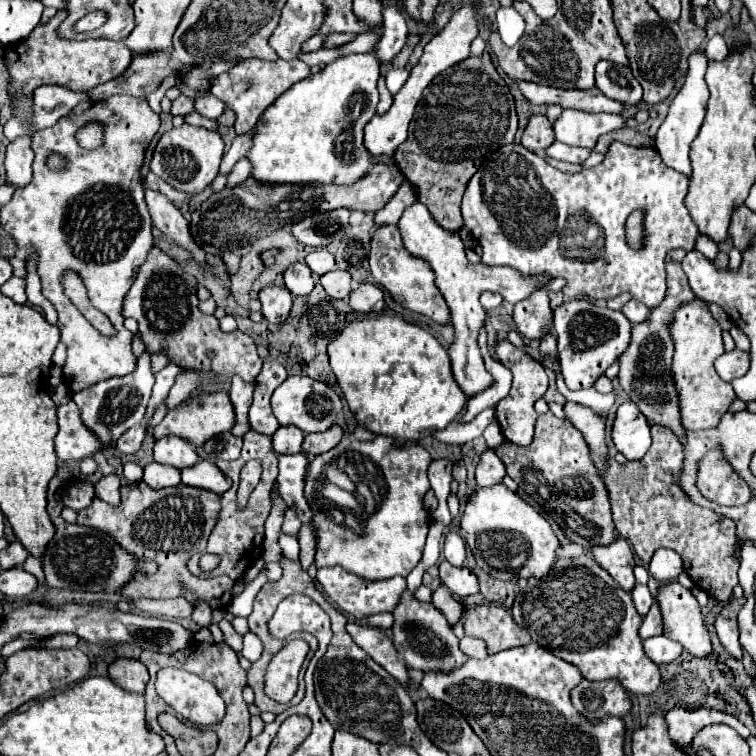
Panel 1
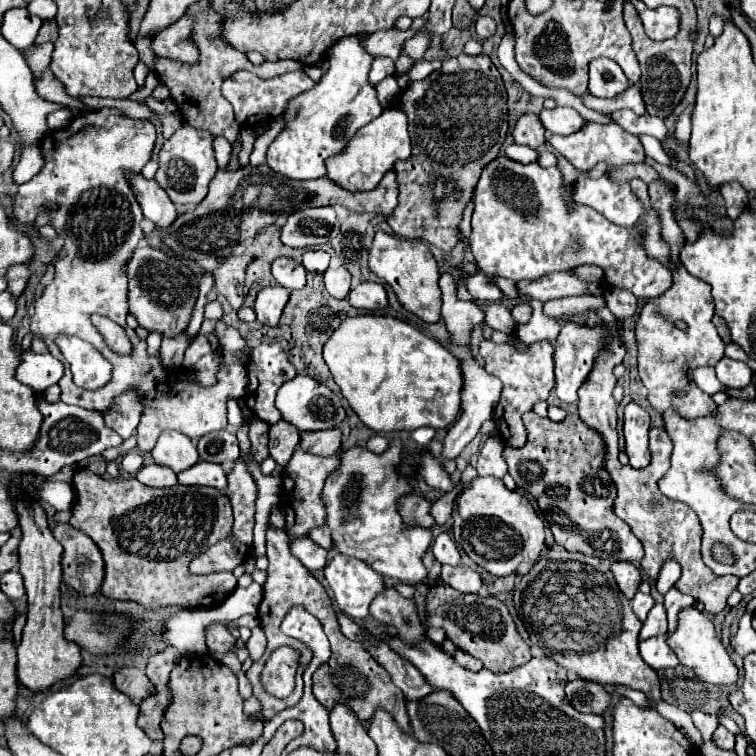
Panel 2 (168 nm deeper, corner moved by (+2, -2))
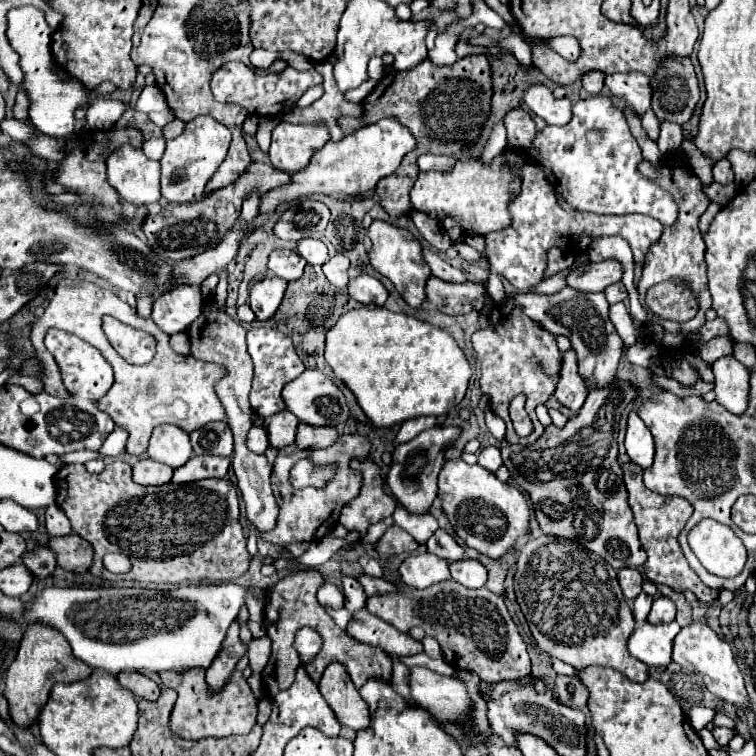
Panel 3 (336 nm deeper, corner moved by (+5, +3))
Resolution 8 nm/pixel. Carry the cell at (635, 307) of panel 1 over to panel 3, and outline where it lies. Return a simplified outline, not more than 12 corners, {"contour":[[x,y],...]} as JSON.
{"contour":[[621,281],[605,289],[609,305],[625,301],[627,289]]}

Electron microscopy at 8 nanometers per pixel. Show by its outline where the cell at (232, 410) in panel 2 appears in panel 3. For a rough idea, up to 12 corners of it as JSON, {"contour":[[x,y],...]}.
{"contour":[[263,427],[247,433],[249,451],[263,455],[269,447]]}

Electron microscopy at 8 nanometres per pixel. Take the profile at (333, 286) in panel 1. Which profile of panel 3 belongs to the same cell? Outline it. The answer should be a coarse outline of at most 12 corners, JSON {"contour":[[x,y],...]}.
{"contour":[[335,255],[323,273],[337,289],[347,287],[349,259]]}

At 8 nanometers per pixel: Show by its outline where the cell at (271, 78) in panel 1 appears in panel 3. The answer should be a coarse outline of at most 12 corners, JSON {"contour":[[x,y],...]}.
{"contour":[[241,61],[215,71],[217,101],[251,115],[293,109],[323,79],[285,67],[261,75]]}

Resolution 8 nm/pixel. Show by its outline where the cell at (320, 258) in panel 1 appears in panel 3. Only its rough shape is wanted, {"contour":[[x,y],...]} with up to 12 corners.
{"contour":[[301,239],[297,253],[309,265],[323,265],[329,255],[319,239]]}

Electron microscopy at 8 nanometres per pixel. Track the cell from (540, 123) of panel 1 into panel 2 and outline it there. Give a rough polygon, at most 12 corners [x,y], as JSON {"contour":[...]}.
{"contour":[[522,114],[512,130],[516,144],[536,150],[546,130],[536,114]]}

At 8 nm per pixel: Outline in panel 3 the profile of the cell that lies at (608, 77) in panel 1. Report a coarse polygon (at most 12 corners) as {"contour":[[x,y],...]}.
{"contour":[[599,69],[587,71],[581,77],[583,89],[599,95],[605,73]]}

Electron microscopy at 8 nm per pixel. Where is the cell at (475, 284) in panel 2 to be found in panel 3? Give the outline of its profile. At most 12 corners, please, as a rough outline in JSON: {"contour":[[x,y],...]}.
{"contour":[[423,249],[435,277],[449,283],[465,283],[465,273],[433,251]]}

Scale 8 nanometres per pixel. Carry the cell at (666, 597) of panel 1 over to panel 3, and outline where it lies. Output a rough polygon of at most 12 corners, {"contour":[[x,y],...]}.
{"contour":[[707,623],[675,637],[673,661],[719,699],[749,705],[743,675]]}

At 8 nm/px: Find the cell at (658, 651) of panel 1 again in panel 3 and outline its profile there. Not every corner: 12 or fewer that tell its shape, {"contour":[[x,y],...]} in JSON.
{"contour":[[677,621],[643,623],[629,653],[649,667],[669,665]]}

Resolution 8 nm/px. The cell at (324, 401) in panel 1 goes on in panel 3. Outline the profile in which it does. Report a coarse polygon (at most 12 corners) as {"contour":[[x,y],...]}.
{"contour":[[305,369],[283,387],[301,423],[343,427],[343,393],[321,371]]}

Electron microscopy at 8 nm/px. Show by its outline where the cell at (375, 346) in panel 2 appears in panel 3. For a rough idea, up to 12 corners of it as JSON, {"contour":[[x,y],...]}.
{"contour":[[383,307],[327,331],[325,361],[375,427],[445,415],[455,339]]}

